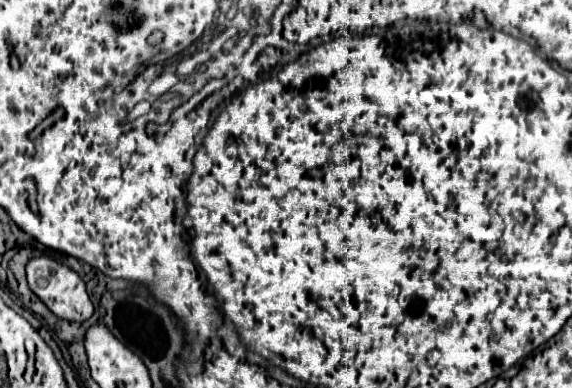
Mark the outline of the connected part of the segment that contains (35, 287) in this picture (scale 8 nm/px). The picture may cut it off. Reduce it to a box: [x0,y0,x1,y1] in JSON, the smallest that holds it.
[26,257,94,323]

